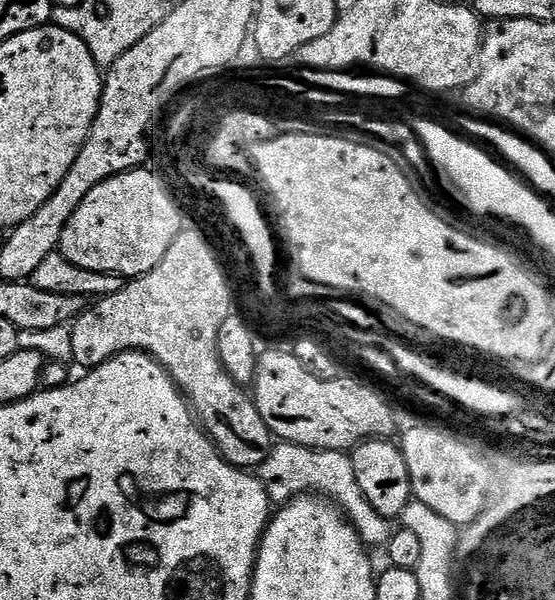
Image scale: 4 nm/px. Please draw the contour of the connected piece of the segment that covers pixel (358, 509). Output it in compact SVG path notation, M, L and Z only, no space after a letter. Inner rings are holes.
M280 441L272 447L265 462L258 466L257 475L267 485L267 492L274 505L281 506L296 496L308 492L318 492L332 497L339 496L341 501L347 503L348 517L360 532L364 544L371 548L384 547L391 540L392 521L380 515L364 496L357 484L352 460L347 452L321 451L291 441Z

